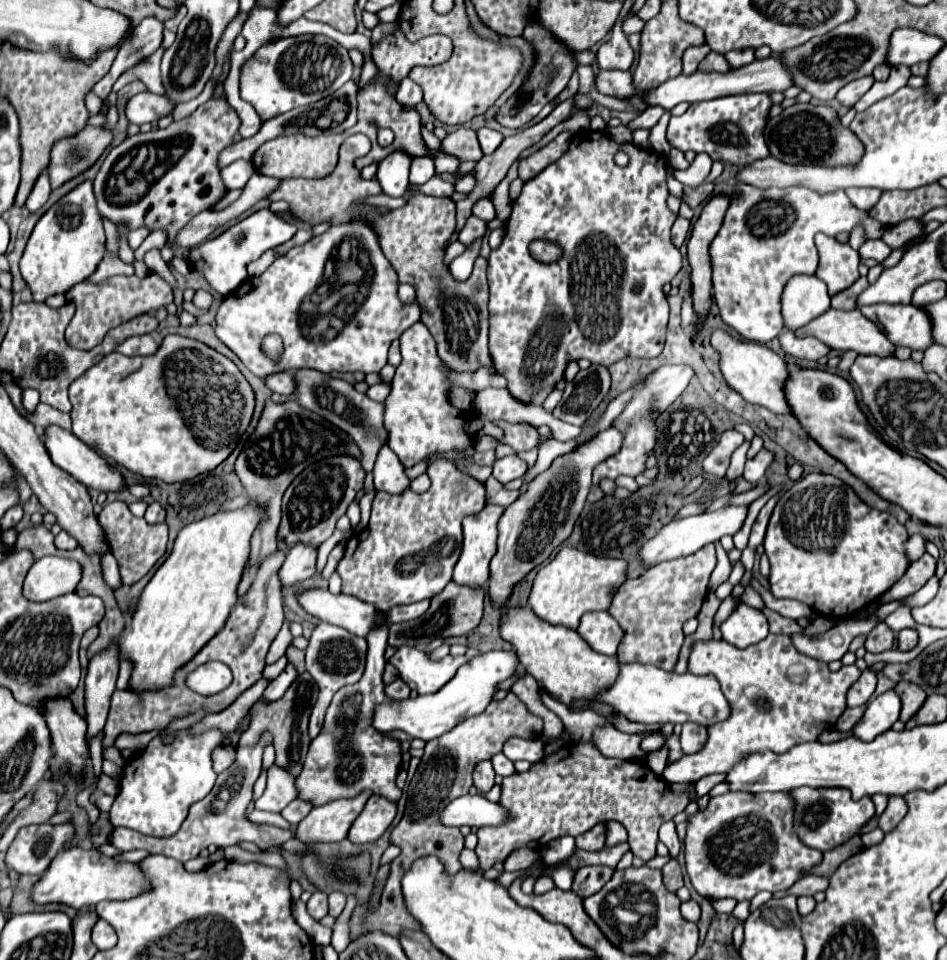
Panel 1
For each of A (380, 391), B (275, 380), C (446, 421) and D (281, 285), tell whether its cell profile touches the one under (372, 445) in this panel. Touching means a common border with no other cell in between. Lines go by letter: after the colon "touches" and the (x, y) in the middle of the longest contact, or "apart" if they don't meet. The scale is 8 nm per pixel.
A: touches (372, 399)
B: touches (294, 380)
C: touches (383, 422)
D: touches (310, 368)

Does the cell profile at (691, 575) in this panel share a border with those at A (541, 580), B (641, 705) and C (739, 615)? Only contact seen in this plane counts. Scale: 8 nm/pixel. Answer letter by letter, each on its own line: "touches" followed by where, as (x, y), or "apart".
A: touches (615, 592)
B: touches (648, 664)
C: apart

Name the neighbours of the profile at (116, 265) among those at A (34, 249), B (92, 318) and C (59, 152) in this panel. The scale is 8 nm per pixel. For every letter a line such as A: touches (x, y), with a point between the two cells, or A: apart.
A: touches (97, 266)
B: touches (109, 278)
C: apart

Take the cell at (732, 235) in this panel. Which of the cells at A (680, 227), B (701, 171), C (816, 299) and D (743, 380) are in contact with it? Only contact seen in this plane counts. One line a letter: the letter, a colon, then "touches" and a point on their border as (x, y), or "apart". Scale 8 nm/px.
A: apart
B: apart
C: touches (782, 291)
D: touches (756, 341)

